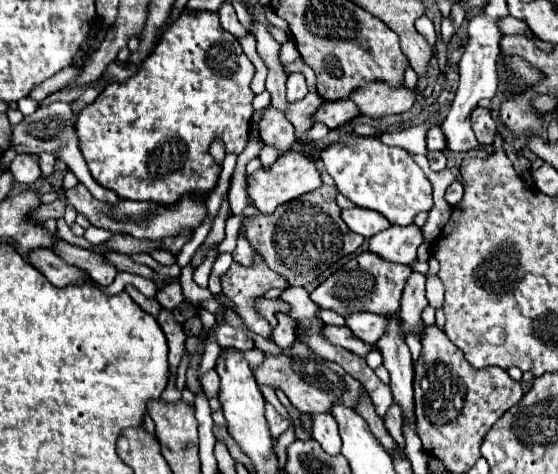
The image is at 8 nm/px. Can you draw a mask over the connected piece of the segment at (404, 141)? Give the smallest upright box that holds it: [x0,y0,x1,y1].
[381,114,441,156]

